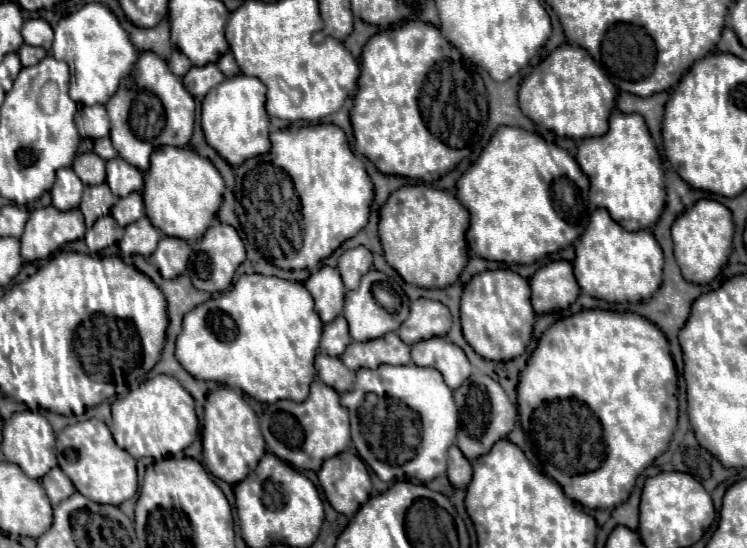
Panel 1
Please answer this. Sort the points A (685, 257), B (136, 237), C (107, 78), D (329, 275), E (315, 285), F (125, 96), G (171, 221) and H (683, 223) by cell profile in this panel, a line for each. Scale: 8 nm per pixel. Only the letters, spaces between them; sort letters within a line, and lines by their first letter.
A H
B
C
D E
F
G

